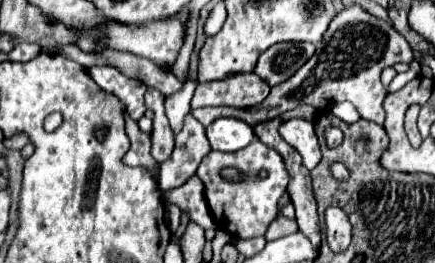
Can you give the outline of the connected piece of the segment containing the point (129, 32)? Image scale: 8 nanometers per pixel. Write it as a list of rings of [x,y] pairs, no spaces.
[[[177,17],[147,23],[141,27],[129,27],[109,21],[105,37],[109,37],[105,39],[107,47],[153,59],[159,67],[165,67],[173,65],[177,59],[185,37],[185,25]]]

